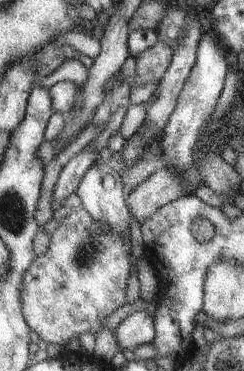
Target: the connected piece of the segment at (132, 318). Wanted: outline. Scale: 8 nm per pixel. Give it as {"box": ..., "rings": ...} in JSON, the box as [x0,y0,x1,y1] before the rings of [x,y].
{"box":[115,311,157,351],"rings":[[[135,311],[135,313],[129,313],[119,329],[115,329],[117,337],[119,337],[119,343],[121,347],[127,347],[129,351],[139,347],[139,345],[145,345],[145,343],[153,343],[155,337],[157,337],[157,325],[155,325],[155,317],[151,319],[147,311]]]}

